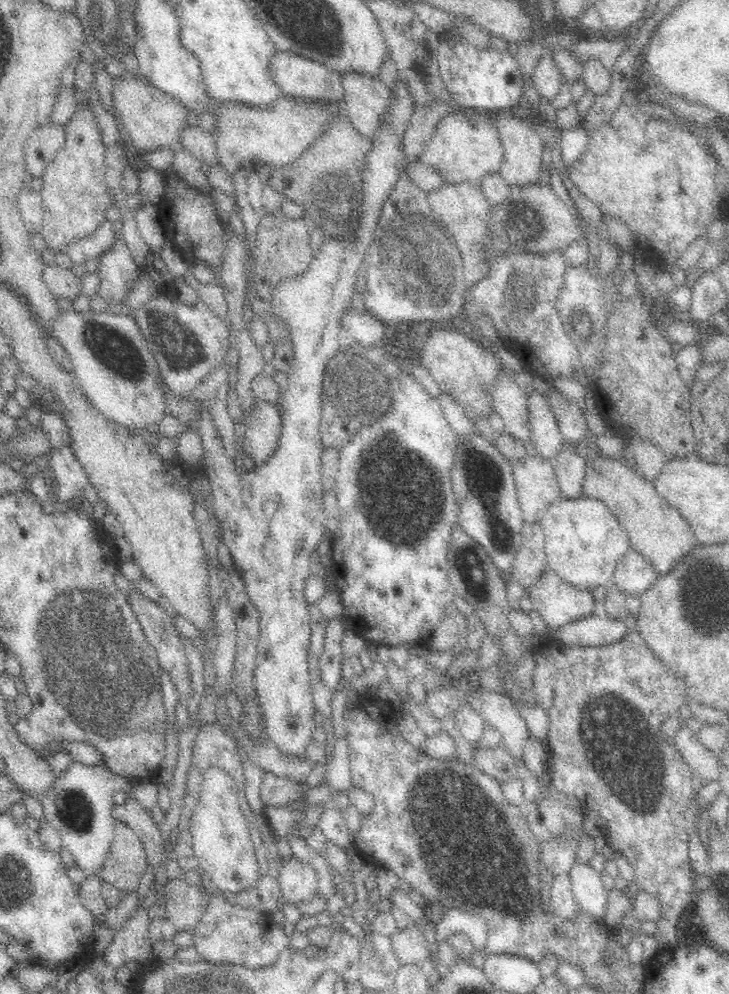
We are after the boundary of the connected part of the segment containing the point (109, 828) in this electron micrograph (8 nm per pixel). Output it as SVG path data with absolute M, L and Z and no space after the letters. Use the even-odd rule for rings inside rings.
M74 761L68 772L58 777L38 798L43 818L58 831L63 849L72 854L75 865L87 874L86 877L98 878L115 834L112 796L116 791L122 791L127 782L130 786L136 784L134 778L116 775L104 766L91 767Z

